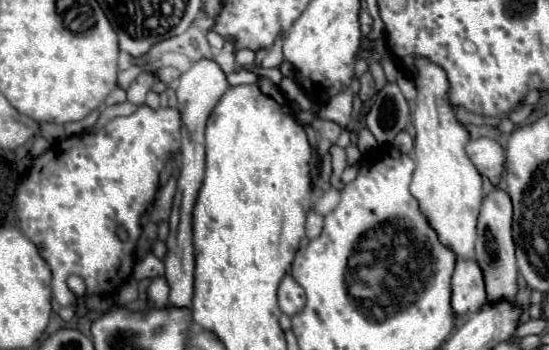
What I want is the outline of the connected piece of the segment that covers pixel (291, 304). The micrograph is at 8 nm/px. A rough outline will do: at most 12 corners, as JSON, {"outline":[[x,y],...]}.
{"outline":[[286,274],[278,286],[278,306],[292,316],[304,308],[300,284]]}

